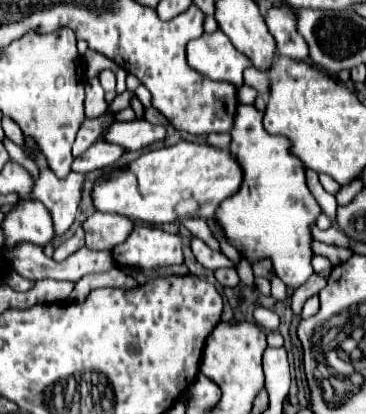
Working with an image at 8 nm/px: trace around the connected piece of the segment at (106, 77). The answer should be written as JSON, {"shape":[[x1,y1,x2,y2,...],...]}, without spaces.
{"shape":[[110,69,100,71,98,79,100,79,100,85,104,87,104,91,114,91,116,89,116,77,114,77,114,73]]}

